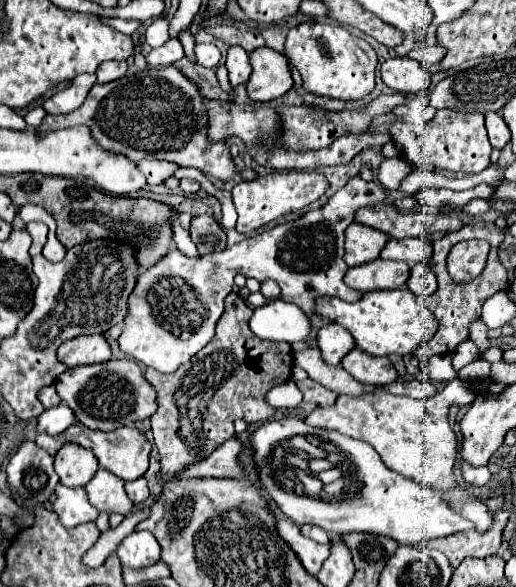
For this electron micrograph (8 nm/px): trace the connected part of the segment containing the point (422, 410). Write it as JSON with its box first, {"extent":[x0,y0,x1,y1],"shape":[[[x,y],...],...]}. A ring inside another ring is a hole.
{"extent":[305,378,493,534],"shape":[[[455,378],[445,388],[423,400],[415,400],[409,396],[395,396],[389,392],[375,392],[359,398],[351,396],[339,396],[333,406],[317,406],[305,422],[309,422],[315,428],[335,430],[345,436],[365,440],[369,442],[377,454],[381,454],[387,468],[393,472],[399,472],[407,476],[409,480],[417,484],[431,484],[433,490],[441,492],[451,508],[455,508],[463,518],[471,520],[475,524],[475,530],[479,534],[487,532],[493,524],[493,512],[487,508],[487,504],[479,498],[475,498],[467,488],[463,488],[453,474],[455,460],[457,460],[457,434],[449,426],[449,408],[451,406],[465,406],[473,402],[475,394],[471,392],[469,384]]]}

